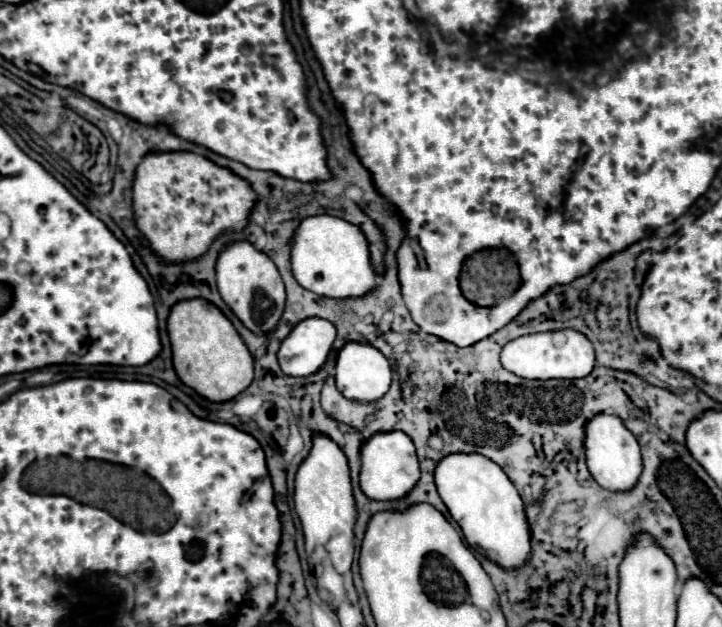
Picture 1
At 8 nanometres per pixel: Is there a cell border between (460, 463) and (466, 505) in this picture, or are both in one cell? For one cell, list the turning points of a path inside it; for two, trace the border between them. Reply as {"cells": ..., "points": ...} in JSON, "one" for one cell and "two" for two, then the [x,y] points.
{"cells":"one","points":[[468,483]]}

